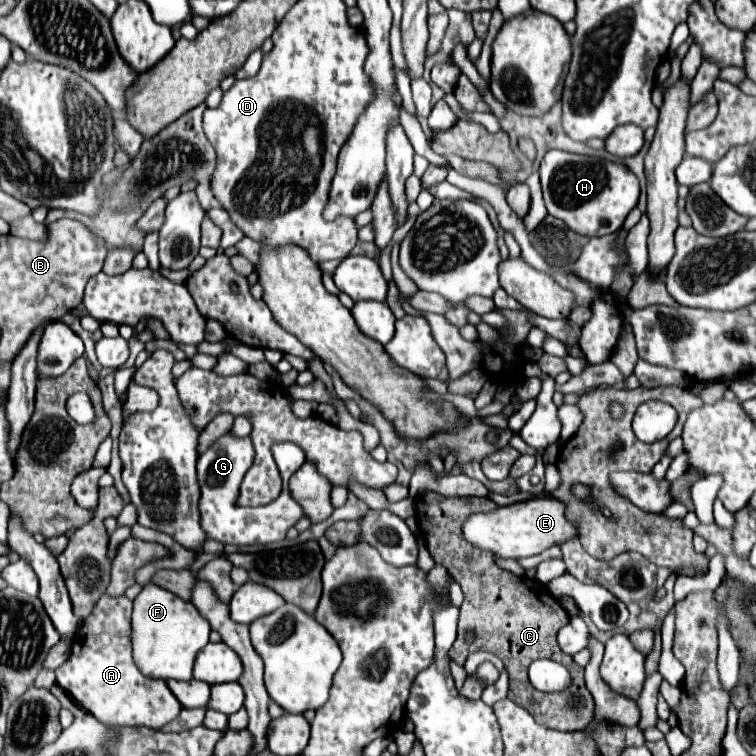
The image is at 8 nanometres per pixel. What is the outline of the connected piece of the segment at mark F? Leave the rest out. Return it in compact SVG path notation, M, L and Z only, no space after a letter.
M148 584L134 598L132 612L132 646L134 662L150 678L192 680L192 666L196 652L208 644L210 624L196 612L192 602L186 602L172 592Z

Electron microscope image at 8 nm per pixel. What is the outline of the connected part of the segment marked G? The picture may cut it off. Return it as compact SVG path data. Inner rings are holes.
M232 434L222 436L214 446L208 448L198 458L198 486L200 486L200 526L204 528L208 540L218 540L222 544L270 544L286 538L288 528L292 528L302 516L302 508L294 502L294 498L288 492L288 480L290 476L304 464L304 452L296 444L276 444L272 448L274 460L280 468L284 488L276 500L272 500L266 506L258 508L244 508L238 504L238 490L240 482L246 474L246 468L250 468L254 460L254 446L250 438L234 438Z

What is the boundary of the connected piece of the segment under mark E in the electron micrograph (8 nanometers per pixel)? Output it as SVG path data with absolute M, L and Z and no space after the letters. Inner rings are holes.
M540 496L524 502L516 502L510 506L496 508L494 512L478 512L472 514L464 524L464 538L482 548L492 550L496 556L504 558L526 558L544 552L550 546L560 546L562 542L578 536L578 528L574 522L566 518L566 504L562 500Z

